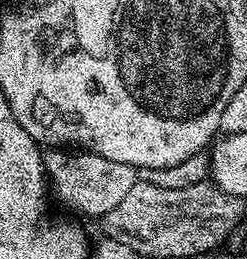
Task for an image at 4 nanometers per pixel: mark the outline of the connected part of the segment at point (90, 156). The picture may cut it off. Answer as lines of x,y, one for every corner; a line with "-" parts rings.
63,147
48,148
43,155
43,166
50,188
54,196
55,193
59,196
60,203
83,217
95,219
102,219
106,213
113,211
137,180
137,170
129,163
113,163
113,159
105,159
96,153
68,151

